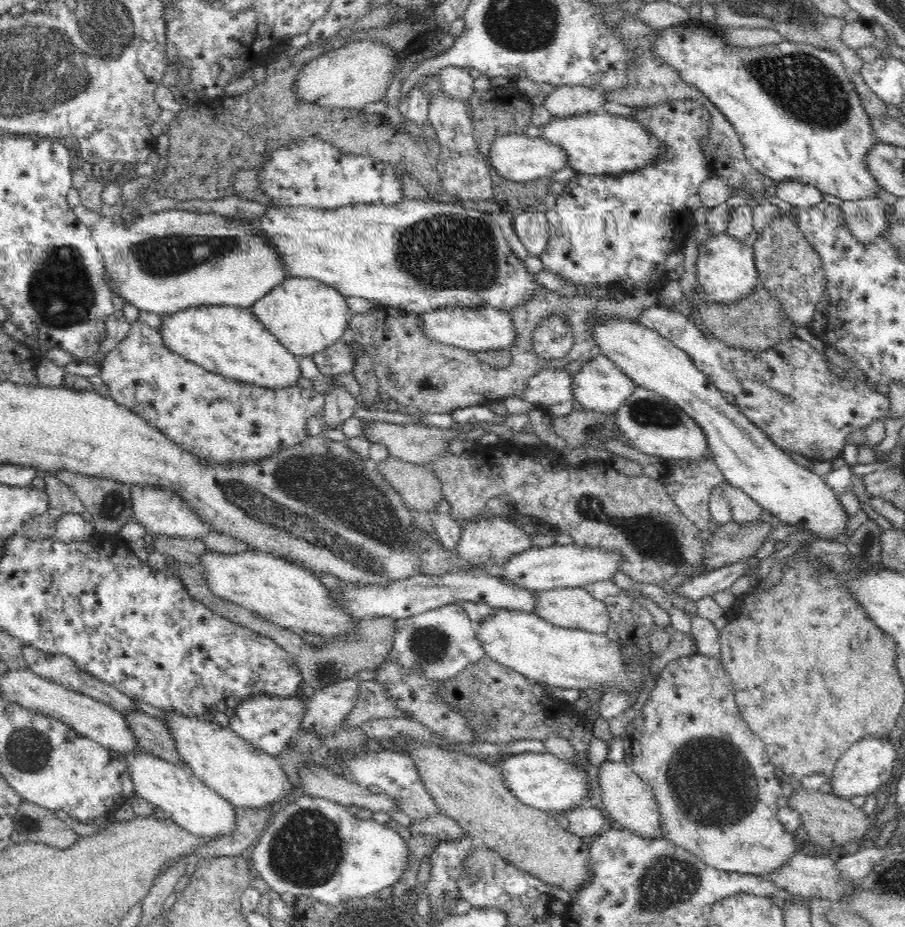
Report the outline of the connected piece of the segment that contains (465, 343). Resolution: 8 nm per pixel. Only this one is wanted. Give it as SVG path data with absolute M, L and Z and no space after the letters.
M445 306L437 308L421 314L421 325L419 327L434 342L476 352L500 349L510 350L514 338L516 338L514 322L507 311L490 307Z

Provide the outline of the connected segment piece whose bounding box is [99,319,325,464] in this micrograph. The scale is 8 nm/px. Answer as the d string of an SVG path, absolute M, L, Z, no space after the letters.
M138 319L132 322L128 336L104 357L99 367L100 376L108 386L112 400L120 406L130 408L130 411L140 416L152 428L157 428L165 434L184 452L191 452L209 464L260 462L268 456L278 454L280 450L304 442L308 438L308 420L324 410L325 394L316 392L314 386L301 388L296 384L271 389L210 372L168 350L163 345L160 331Z

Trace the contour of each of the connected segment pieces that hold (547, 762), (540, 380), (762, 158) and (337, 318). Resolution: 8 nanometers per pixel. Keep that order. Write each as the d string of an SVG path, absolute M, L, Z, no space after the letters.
M526 752L526 754L510 754L504 756L502 760L498 758L498 764L501 777L510 792L517 796L522 804L538 810L553 814L567 813L578 806L588 805L588 796L592 795L583 763L570 764L549 753Z
M542 369L539 373L525 380L523 399L530 404L547 407L560 404L566 400L573 400L571 378L568 371L559 369Z
M687 22L680 25L670 25L669 27L660 29L661 31L651 42L653 44L653 52L655 52L655 55L660 60L673 66L688 86L699 90L703 96L708 98L710 102L713 102L715 107L728 119L728 122L734 127L736 135L739 136L742 145L744 146L746 159L752 164L752 167L754 167L756 171L774 182L789 180L797 181L804 185L815 186L820 192L842 199L842 201L858 201L866 200L866 198L878 198L876 190L881 188L881 186L874 181L874 176L868 173L868 167L866 167L866 156L868 156L868 152L870 152L878 142L882 141L878 141L876 136L874 136L874 131L872 131L872 127L869 125L871 123L871 117L868 116L868 113L862 106L860 97L855 91L853 82L848 78L845 66L842 64L841 58L835 52L830 52L823 48L816 48L809 44L802 44L801 42L790 42L786 40L783 40L778 44L741 48L728 44L723 39L722 34L724 33L724 29L716 24L707 27L704 24L699 23L691 25L690 22Z
M286 278L250 309L264 328L270 330L280 344L298 358L313 356L315 352L340 341L342 336L348 334L347 324L352 316L345 296L332 286L308 278Z

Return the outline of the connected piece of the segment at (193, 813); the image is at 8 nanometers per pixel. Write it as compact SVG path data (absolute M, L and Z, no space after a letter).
M134 750L124 755L135 792L155 807L164 810L164 816L200 837L218 838L235 829L235 809L230 802L208 788L187 767L167 762L148 752Z

